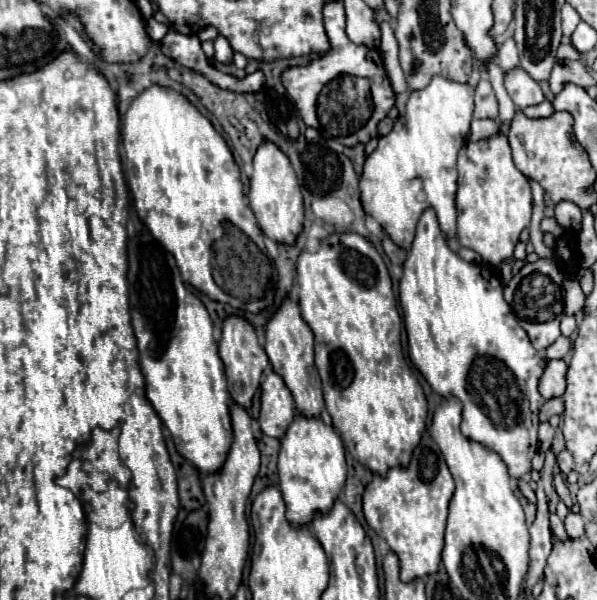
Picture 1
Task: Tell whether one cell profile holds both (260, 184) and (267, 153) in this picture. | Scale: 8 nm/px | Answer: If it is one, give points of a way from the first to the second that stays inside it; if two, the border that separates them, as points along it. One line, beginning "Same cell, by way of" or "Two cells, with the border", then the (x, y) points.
Same cell, by way of (259, 169)

